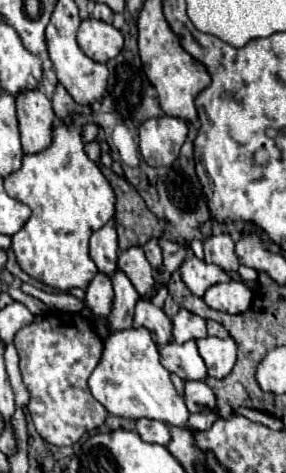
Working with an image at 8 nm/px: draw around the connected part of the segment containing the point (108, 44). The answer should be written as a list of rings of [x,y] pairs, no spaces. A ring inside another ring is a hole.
[[[87,18],[81,22],[77,32],[81,50],[95,62],[107,62],[115,58],[123,48],[123,34],[107,22]]]

